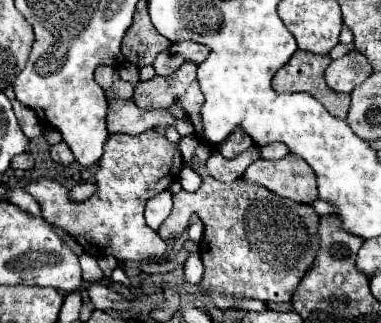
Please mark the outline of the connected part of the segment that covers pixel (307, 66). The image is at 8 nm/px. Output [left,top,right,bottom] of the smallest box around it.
[272,49,350,118]

